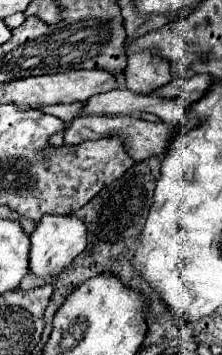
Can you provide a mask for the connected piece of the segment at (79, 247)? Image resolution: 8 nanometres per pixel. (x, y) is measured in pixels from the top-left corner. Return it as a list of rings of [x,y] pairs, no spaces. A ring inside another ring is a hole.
[[[43,216],[37,224],[37,230],[31,234],[31,256],[29,270],[37,278],[59,276],[87,246],[85,224],[73,216]]]

